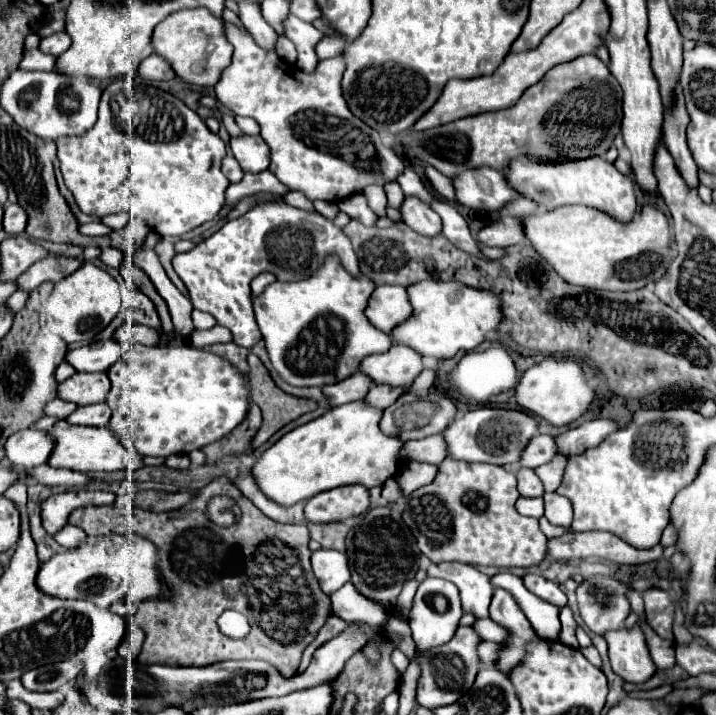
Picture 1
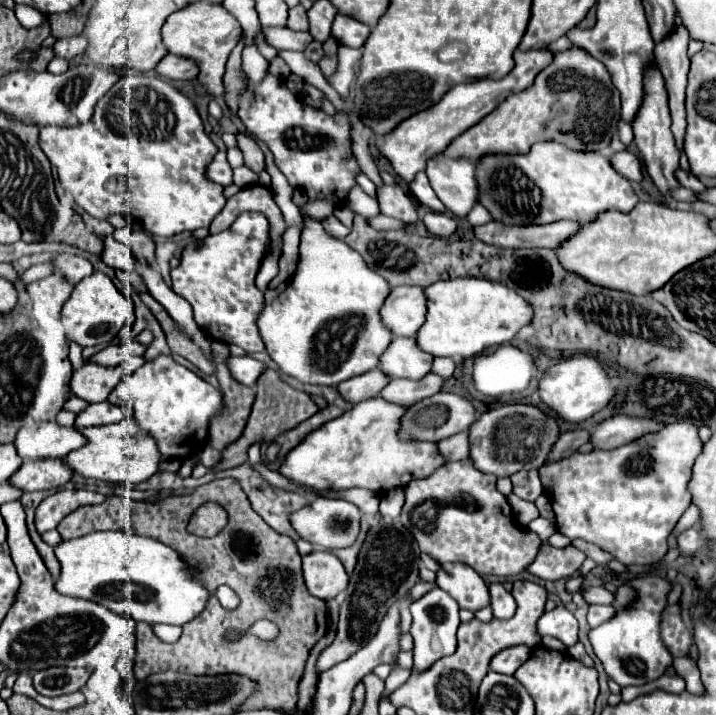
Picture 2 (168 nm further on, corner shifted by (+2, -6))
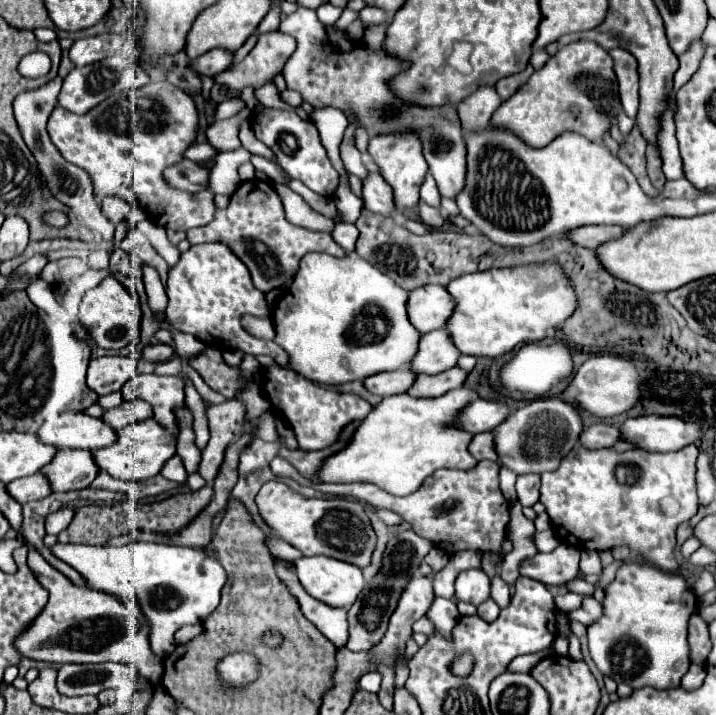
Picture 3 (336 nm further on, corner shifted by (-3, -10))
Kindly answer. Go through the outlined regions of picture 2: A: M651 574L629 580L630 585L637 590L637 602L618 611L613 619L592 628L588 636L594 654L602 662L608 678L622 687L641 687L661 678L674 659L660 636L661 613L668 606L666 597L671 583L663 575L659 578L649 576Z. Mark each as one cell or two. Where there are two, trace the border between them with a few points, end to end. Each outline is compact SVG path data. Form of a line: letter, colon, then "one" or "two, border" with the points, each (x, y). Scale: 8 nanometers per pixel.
A: one

